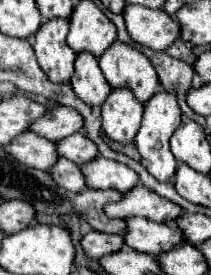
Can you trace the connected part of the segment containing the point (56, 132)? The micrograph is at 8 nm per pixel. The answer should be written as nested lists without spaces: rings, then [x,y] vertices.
[[[57,106],[53,110],[49,110],[43,118],[39,118],[37,122],[31,124],[33,132],[39,132],[41,136],[45,136],[47,140],[63,140],[75,132],[79,132],[83,128],[83,116],[79,116],[79,112],[75,112],[73,108],[67,106]]]

